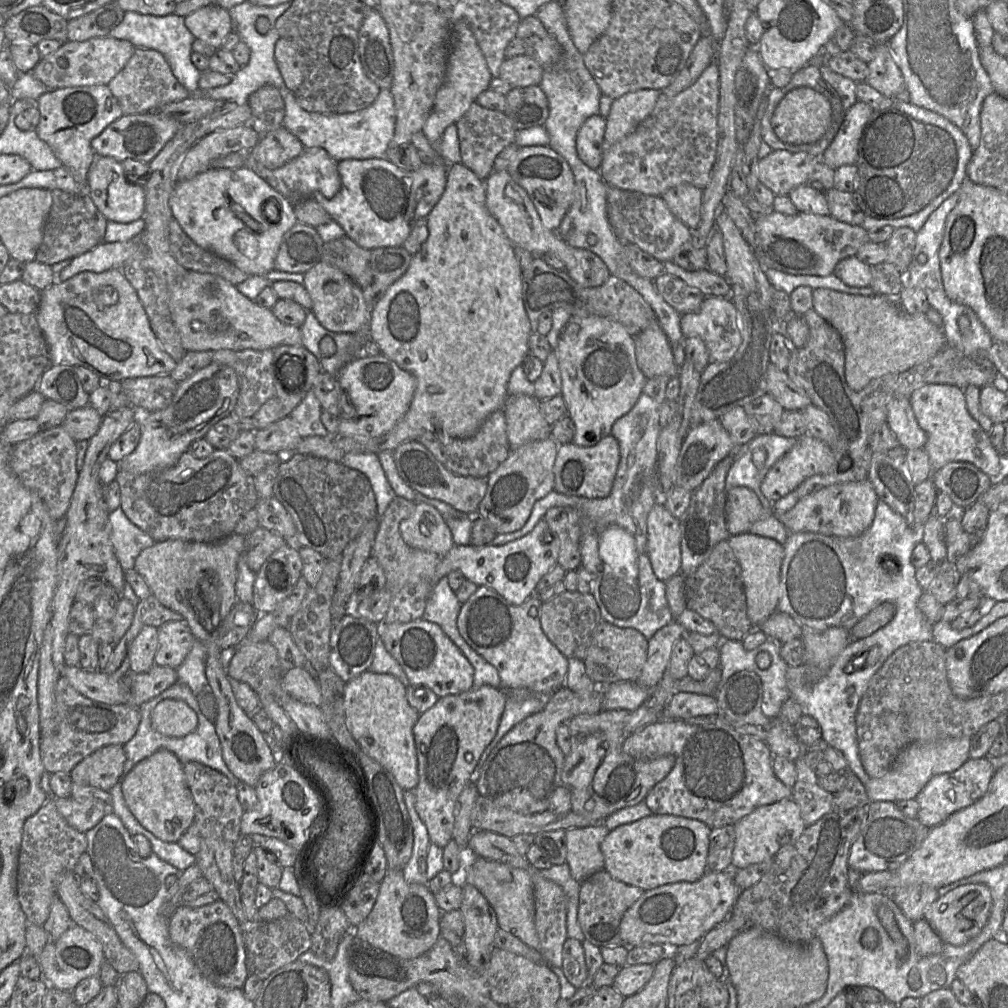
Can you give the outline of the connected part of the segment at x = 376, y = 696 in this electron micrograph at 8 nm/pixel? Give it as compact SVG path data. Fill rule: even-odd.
M370 670L348 681L344 689L344 710L347 727L359 744L361 750L370 758L386 768L403 790L414 789L419 781L417 769L417 752L413 727L420 714L412 708L406 697L406 687L390 674L378 674Z

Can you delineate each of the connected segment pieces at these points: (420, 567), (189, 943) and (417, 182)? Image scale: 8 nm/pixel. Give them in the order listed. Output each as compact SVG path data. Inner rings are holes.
M395 497L383 517L372 548L372 556L382 567L386 577L386 587L391 594L391 602L384 624L408 623L422 619L426 603L435 586L434 574L441 559L438 555L412 548L400 534L400 524L414 512L416 502Z
M218 899L198 908L178 906L169 919L168 932L171 941L189 954L206 979L220 987L242 989L249 975L244 934L225 902Z
M370 158L365 160L345 159L338 161L337 166L341 178L341 188L339 192L333 198L326 198L320 192L314 192L310 198L314 199L330 215L330 217L343 228L345 234L360 247L368 250L382 247L402 247L411 232L412 225L418 219L426 218L440 200L446 187L447 167L446 164L436 165L423 163L419 169L407 172L394 165L386 158Z

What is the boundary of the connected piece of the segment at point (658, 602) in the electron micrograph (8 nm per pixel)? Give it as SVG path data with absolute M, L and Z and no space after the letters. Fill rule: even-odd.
M669 376L646 379L639 399L632 409L615 421L611 434L619 444L620 461L613 482L611 493L602 499L588 499L569 496L554 490L539 499L533 506L525 525L511 533L498 534L489 545L501 546L520 539L530 533L546 512L552 507L571 507L580 515L579 527L581 567L591 575L591 594L594 596L601 618L620 628L634 628L650 639L661 628L674 621L666 598L666 583L659 580L652 569L647 551L647 517L654 504L662 501L657 480L658 438L660 433L660 408L666 400L666 387L671 380Z

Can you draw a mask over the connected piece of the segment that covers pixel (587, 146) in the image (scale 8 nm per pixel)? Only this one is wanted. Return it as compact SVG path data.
M593 115L582 124L576 136L578 157L588 167L598 171L603 160L605 128L606 118Z

